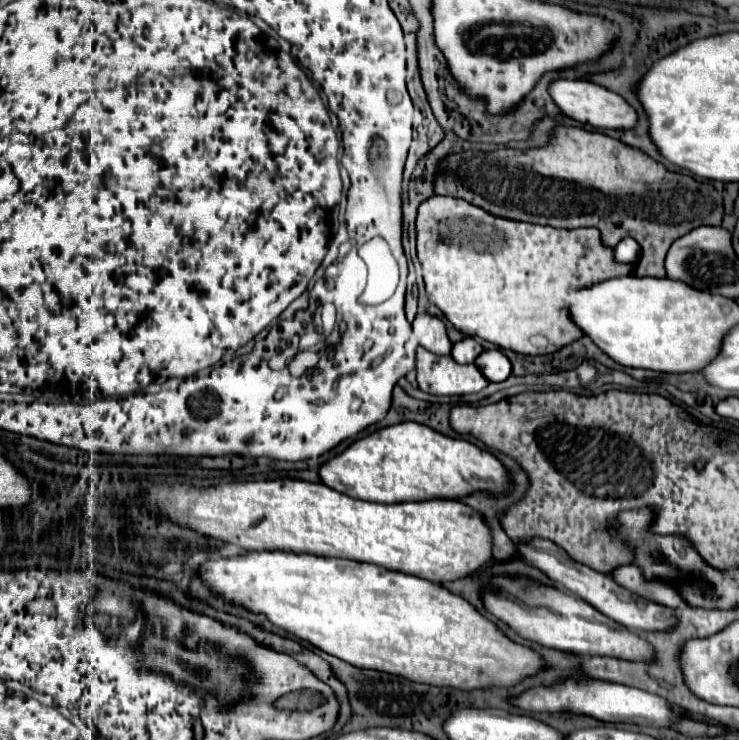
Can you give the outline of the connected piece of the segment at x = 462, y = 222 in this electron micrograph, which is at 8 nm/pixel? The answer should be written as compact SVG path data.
M432 196L422 202L416 228L416 248L430 300L460 332L518 354L552 354L580 340L584 332L580 332L568 316L566 292L578 292L580 288L588 288L588 284L630 276L636 268L636 264L616 262L614 248L602 244L600 230L596 228L558 230L552 226L516 222L492 216L478 206L450 196Z

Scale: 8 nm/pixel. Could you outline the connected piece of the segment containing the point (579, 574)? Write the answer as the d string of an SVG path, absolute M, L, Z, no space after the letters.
M532 540L530 544L516 546L516 550L532 566L536 566L544 574L548 574L552 580L562 584L566 590L584 598L594 608L598 608L602 614L606 614L608 618L624 624L630 630L636 630L636 632L666 632L668 628L676 626L676 620L672 620L672 612L674 612L672 608L664 608L660 604L652 604L650 600L640 600L640 596L632 596L632 592L628 592L626 588L620 588L620 584L616 584L610 576L600 574L600 572L596 572L596 570L592 570L584 564L574 562L562 548L558 548L550 540Z

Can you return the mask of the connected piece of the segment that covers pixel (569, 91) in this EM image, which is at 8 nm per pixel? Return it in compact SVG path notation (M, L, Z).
M556 80L550 84L550 96L554 98L554 102L558 104L558 108L582 122L582 124L590 124L594 128L602 128L602 130L632 130L638 124L638 114L636 110L616 92L606 90L604 86L598 86L594 82L588 80Z

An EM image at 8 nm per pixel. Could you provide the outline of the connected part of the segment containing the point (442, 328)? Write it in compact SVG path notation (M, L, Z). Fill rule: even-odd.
M416 314L414 322L414 334L418 336L418 342L420 346L428 348L430 352L438 354L438 356L446 356L450 354L452 350L452 342L448 338L448 332L446 332L446 324L436 318L436 316L430 316L430 314Z

